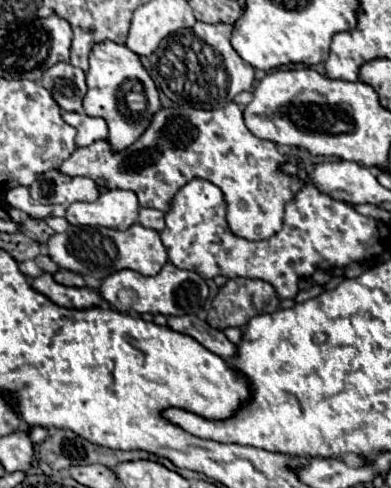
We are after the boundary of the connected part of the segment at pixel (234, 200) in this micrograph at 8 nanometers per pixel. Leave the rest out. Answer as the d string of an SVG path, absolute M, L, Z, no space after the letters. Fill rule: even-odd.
M235 102L217 110L161 108L139 140L125 150L115 152L109 140L97 140L87 148L77 148L59 170L67 176L87 176L103 188L133 190L141 206L163 212L169 212L175 194L189 180L205 178L223 190L233 234L247 240L265 240L279 232L285 206L307 182L305 164L297 156L281 154L275 142L253 136L245 126L243 108ZM287 162L299 168L295 176L281 170Z

